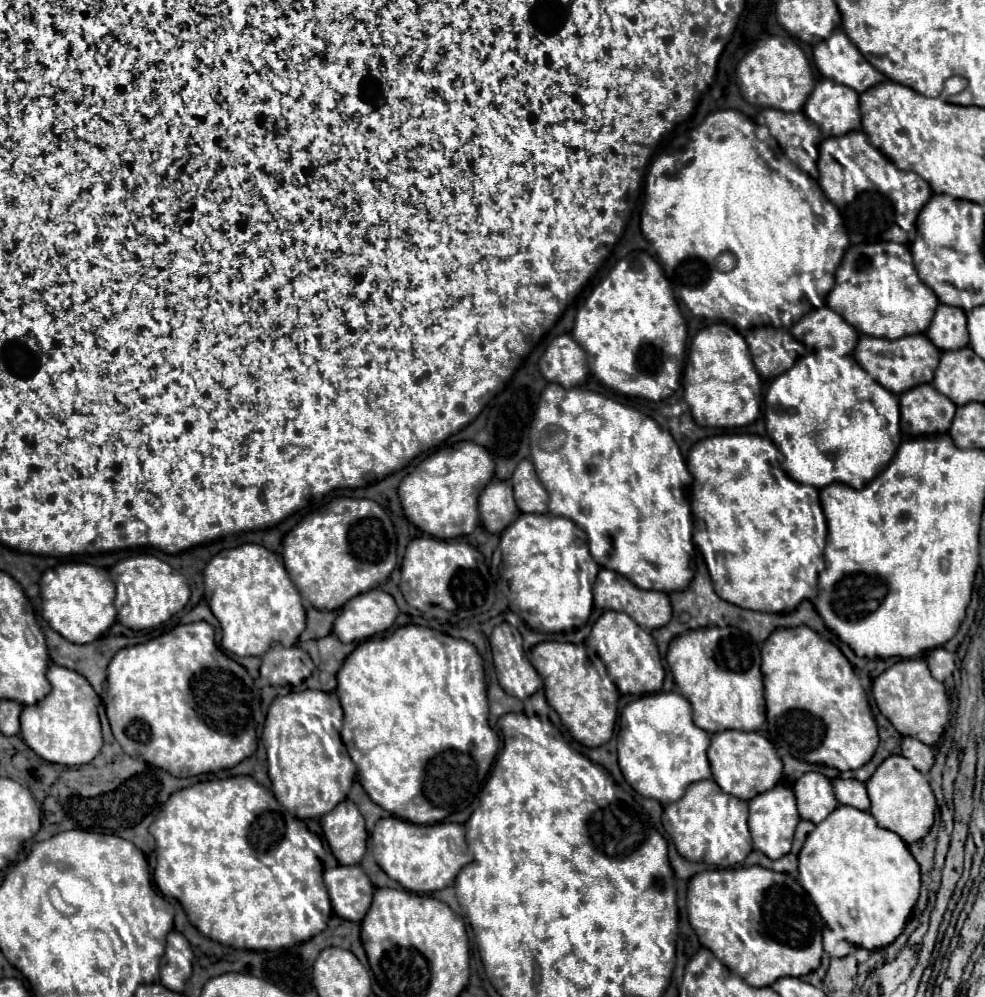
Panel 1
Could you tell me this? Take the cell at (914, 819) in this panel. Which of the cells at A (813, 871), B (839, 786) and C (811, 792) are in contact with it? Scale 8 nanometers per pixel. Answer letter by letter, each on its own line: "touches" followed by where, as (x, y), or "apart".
A: touches (887, 828)
B: touches (867, 795)
C: apart

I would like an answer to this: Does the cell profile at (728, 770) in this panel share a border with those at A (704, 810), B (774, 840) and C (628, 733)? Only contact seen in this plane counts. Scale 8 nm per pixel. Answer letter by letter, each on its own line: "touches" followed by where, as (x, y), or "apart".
A: touches (728, 792)
B: touches (765, 791)
C: touches (707, 756)

